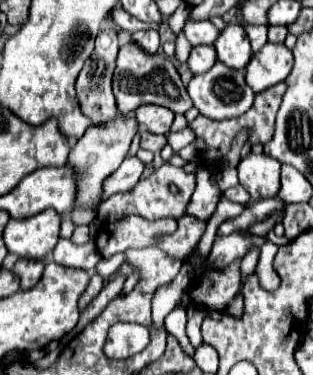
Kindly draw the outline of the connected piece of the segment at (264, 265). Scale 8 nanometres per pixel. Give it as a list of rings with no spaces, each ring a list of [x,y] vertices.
[[[264,242],[264,246],[260,248],[260,256],[258,256],[258,264],[256,264],[256,276],[260,280],[260,286],[266,290],[274,290],[280,284],[280,278],[272,266],[274,256],[276,256],[278,246],[272,242]]]

